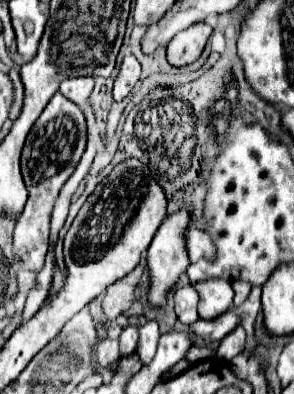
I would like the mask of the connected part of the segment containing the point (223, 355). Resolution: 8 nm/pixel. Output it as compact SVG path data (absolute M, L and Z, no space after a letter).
M237 326L231 334L227 334L216 350L216 356L224 361L230 361L233 356L245 350L245 330Z

